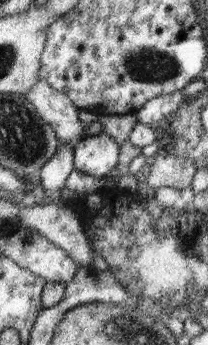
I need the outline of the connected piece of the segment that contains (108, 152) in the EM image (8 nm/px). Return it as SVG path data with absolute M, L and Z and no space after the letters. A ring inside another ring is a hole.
M103 131L82 139L73 148L73 166L83 174L108 176L118 164L118 143Z

